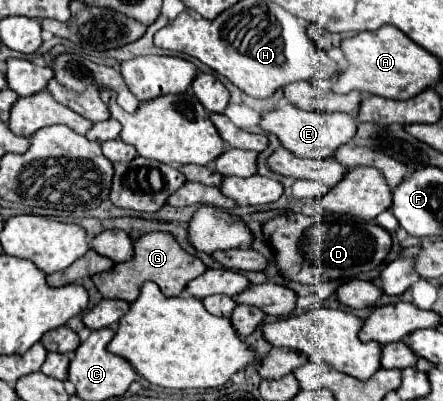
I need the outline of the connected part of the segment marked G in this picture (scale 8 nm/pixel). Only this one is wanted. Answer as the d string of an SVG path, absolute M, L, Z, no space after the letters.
M169 232L143 234L133 244L133 248L135 248L133 260L115 264L109 272L101 272L101 274L93 276L93 282L99 288L99 292L103 294L103 298L119 298L119 300L135 302L141 294L143 282L147 282L147 280L153 280L165 296L179 296L189 280L201 276L207 270L207 266L197 256L185 252L181 248L181 244L175 240L175 236Z

